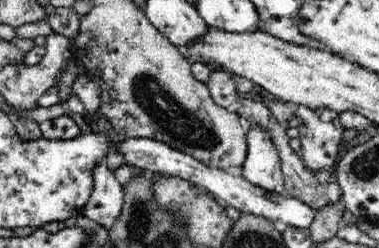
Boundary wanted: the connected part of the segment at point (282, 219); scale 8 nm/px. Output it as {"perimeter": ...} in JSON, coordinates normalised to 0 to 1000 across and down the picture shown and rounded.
{"perimeter":[[[330,556],[325,569],[306,577],[306,601],[343,669],[480,714],[562,782],[594,831],[620,835],[636,855],[710,879],[739,911],[815,919],[826,899],[826,883],[831,883],[831,847],[807,819],[763,786],[736,786],[723,770],[720,778],[699,770],[652,730],[641,710],[615,710],[573,673],[546,673],[507,625],[467,609],[438,577],[388,556]]]}

